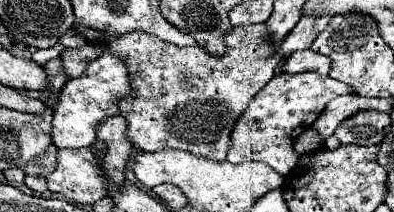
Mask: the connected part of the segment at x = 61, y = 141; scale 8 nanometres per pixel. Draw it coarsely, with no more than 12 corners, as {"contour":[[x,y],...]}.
{"contour":[[103,51],[59,93],[57,149],[89,147],[131,93],[125,63]]}

